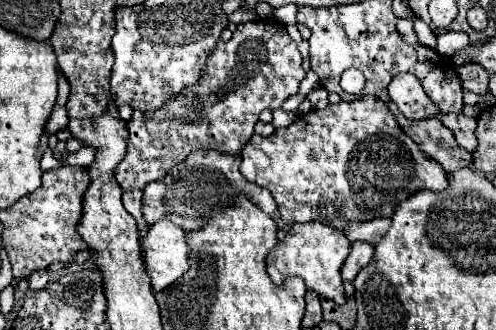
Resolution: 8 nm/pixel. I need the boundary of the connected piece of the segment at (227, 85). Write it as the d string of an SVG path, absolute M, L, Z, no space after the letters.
M256 20L238 24L236 32L228 42L218 40L196 86L186 86L184 92L180 92L174 100L166 102L154 114L134 110L132 118L126 122L128 152L126 158L118 164L118 184L122 186L122 190L128 192L132 192L134 188L142 190L148 182L164 178L168 170L178 162L182 162L192 150L218 150L226 154L238 154L242 146L252 138L260 112L266 108L268 110L280 108L288 96L298 92L298 84L302 82L304 76L306 74L302 70L302 56L282 22Z

